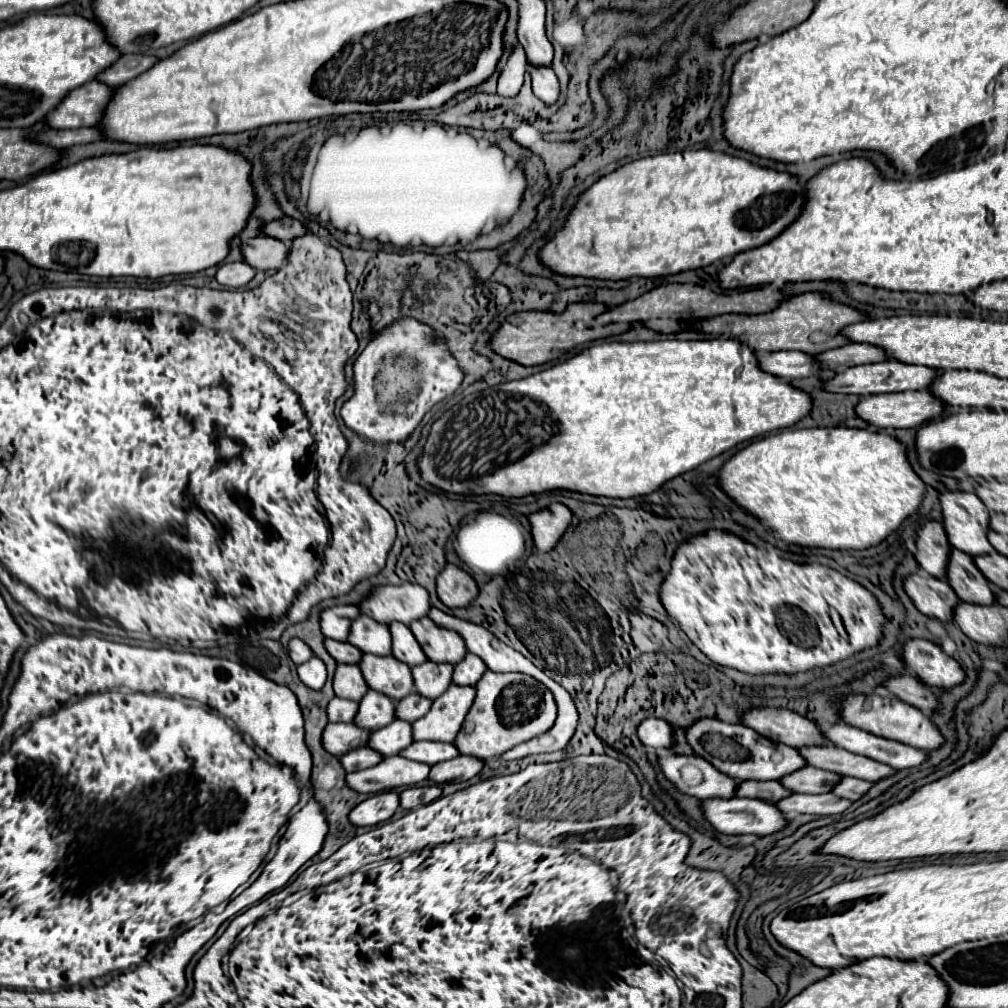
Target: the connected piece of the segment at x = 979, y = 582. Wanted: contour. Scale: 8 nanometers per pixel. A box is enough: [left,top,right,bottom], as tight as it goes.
[947,550,995,604]

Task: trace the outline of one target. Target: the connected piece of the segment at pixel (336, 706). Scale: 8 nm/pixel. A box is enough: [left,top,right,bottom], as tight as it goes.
[327,696,357,722]

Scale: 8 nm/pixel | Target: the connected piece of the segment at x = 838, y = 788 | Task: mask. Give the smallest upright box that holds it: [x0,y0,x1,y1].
[831,776,871,800]

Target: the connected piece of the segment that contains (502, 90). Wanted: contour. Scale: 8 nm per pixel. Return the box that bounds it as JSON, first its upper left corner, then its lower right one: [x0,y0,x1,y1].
[497,46,527,96]

